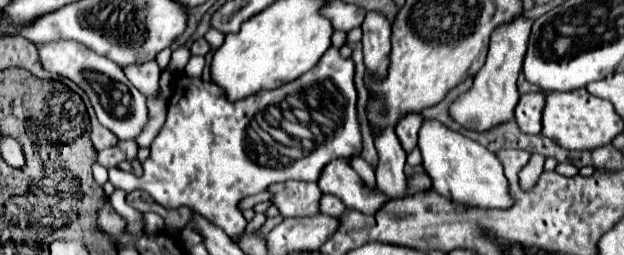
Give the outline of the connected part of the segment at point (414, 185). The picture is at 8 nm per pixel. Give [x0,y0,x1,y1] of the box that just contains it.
[408,175,430,195]

